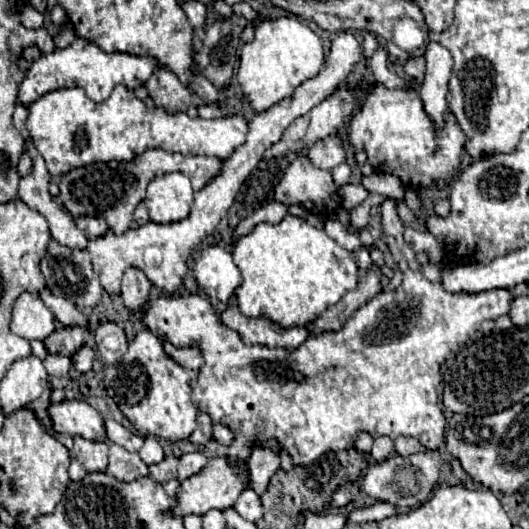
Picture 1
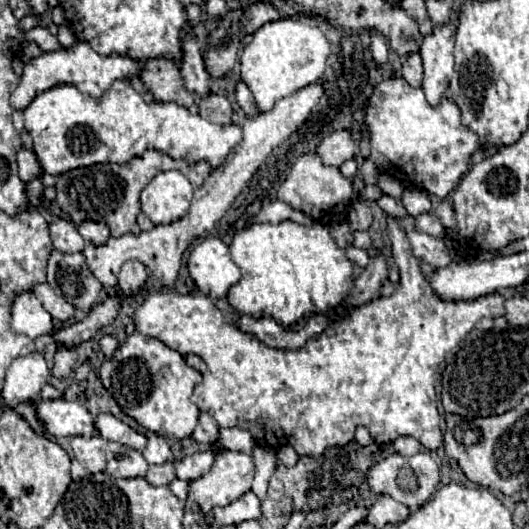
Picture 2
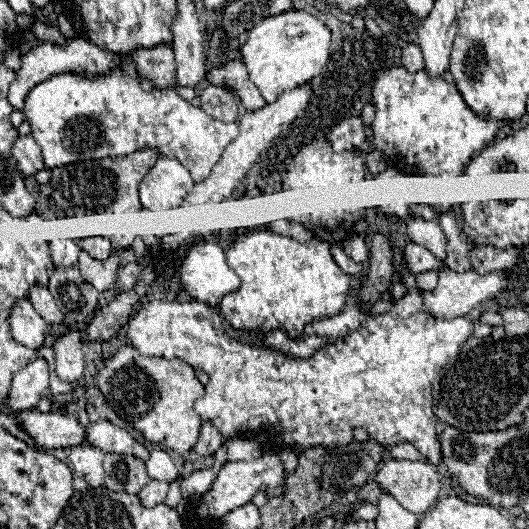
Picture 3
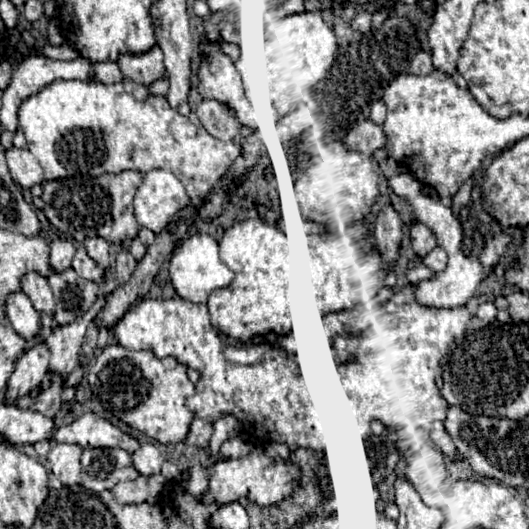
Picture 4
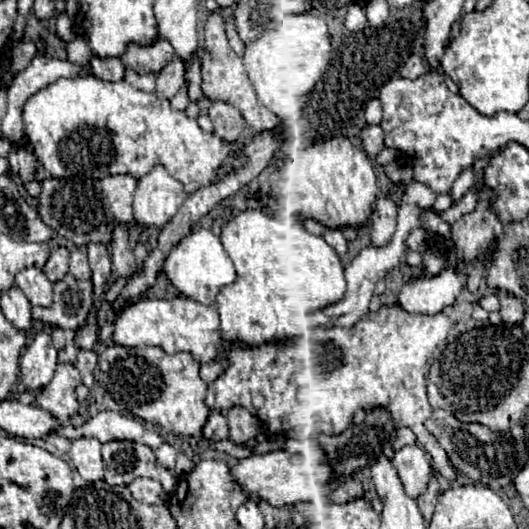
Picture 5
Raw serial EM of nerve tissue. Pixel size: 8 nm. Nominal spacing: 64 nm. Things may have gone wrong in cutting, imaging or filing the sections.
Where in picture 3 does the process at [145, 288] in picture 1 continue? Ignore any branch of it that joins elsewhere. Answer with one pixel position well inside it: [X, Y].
[130, 274]

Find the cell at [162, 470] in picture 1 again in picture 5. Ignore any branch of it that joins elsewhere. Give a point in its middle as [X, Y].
[149, 491]

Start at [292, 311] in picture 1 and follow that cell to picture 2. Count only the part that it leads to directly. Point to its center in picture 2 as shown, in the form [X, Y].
[292, 271]

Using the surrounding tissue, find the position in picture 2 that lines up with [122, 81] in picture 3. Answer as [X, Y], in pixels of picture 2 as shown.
[122, 87]

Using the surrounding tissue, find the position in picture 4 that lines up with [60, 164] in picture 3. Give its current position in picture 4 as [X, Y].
[57, 177]

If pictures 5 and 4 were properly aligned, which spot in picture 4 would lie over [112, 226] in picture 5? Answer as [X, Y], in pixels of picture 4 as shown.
[111, 226]

